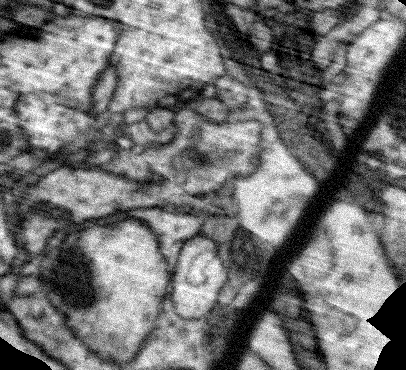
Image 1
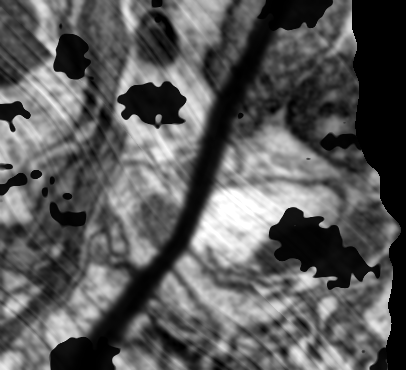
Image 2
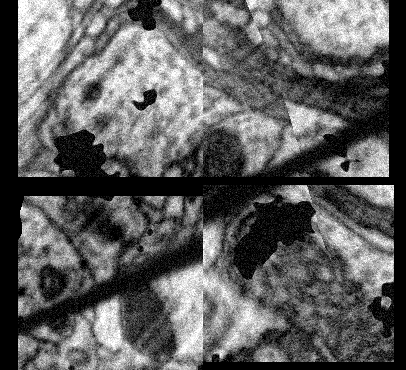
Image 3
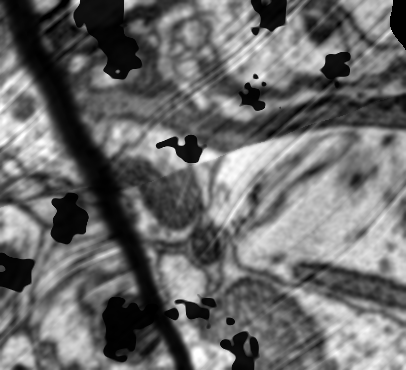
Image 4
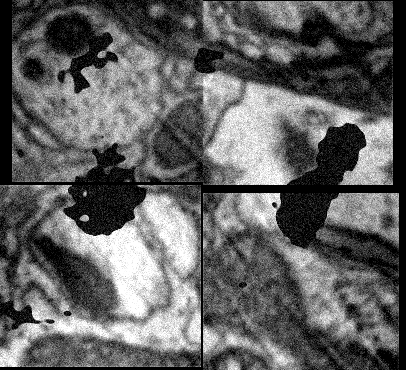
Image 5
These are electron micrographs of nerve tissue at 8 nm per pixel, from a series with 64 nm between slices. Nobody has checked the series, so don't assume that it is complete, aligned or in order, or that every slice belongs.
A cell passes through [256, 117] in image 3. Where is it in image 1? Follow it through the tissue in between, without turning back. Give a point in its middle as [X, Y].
[204, 156]

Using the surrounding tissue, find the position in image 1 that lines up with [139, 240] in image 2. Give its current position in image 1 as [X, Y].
[201, 127]

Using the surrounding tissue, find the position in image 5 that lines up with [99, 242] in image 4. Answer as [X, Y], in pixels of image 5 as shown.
[42, 212]

